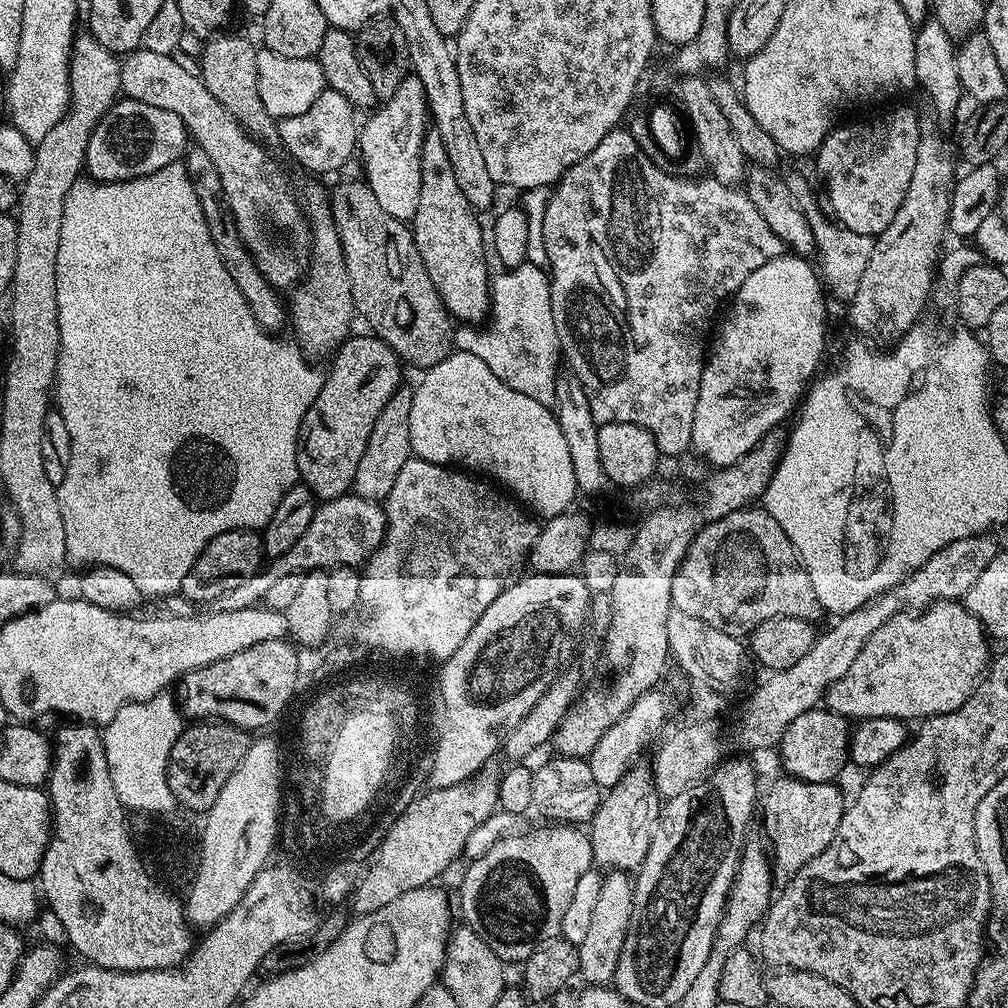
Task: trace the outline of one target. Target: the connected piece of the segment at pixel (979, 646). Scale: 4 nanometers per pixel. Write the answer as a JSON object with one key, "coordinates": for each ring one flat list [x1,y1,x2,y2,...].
{"coordinates":[[938,599,929,603,919,614,901,614,890,618,882,626,878,626,878,630,874,630,874,634,870,634,870,638,862,646,862,650,858,654,858,658,854,658,854,662,850,665,850,670,846,670,846,674,842,674,842,678,838,678,838,682,834,682,828,687,826,693,826,704,831,711,836,712,839,716,851,718,853,721,869,720,870,718,894,718,905,722,923,721,929,716,937,716,938,714,946,714,958,710,966,702,966,698,970,698,973,688,976,687,978,681,983,677,989,663,988,644,984,641,986,637,986,629,963,603,954,600]]}

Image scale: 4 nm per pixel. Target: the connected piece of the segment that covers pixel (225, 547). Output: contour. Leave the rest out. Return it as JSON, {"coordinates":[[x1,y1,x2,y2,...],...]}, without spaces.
{"coordinates":[[250,528,226,530,215,536,202,550,194,566,190,566,186,578,182,578,179,595,196,604,204,604,207,600,215,601,226,590,234,590,238,582,254,578,254,574,262,567,262,555,262,536,259,531]]}

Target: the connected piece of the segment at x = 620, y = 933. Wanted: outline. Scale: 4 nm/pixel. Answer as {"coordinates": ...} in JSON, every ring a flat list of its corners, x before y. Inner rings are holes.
{"coordinates":[[612,870,604,876,602,886,598,890,598,903,590,914,590,927,579,944,579,975,584,976,583,983,588,986,604,986,616,975,618,954,622,952,622,942,626,938,626,930,630,926,630,918,634,910,634,884,629,873,623,870]]}

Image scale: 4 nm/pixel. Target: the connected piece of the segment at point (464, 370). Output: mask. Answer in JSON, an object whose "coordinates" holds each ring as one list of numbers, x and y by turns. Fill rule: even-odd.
{"coordinates":[[453,350,423,376,424,381,415,385,410,406,410,442,419,459,429,460,431,464,459,466,473,473,485,472,497,480,497,485,505,484,517,501,523,502,533,513,541,512,544,518,560,515,573,507,572,499,578,496,574,462,570,462,570,450,566,438,562,438,560,421,549,405,534,402,534,398,526,398,526,394,518,394,518,390,506,386,506,382,496,377,482,358,474,358,474,354]]}

